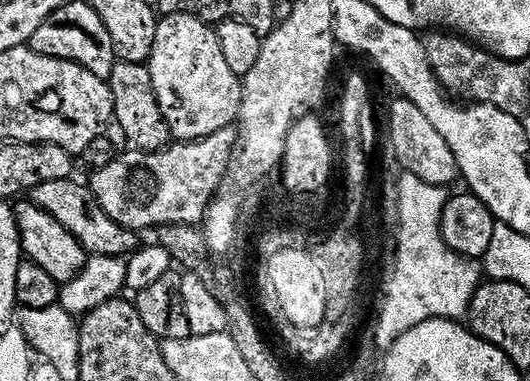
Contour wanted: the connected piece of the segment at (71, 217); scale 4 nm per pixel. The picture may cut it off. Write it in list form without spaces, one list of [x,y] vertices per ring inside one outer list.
[[[71,178],[69,180],[61,179],[58,182],[41,183],[40,186],[31,189],[31,203],[40,206],[46,213],[52,214],[62,226],[76,237],[89,255],[125,257],[129,253],[129,250],[135,247],[135,233],[131,229],[124,228],[118,223],[113,222],[112,218],[108,217],[108,214],[106,214],[100,206],[97,198],[95,198],[94,192],[89,188],[89,185],[85,183],[80,184],[76,181],[77,180]]]

